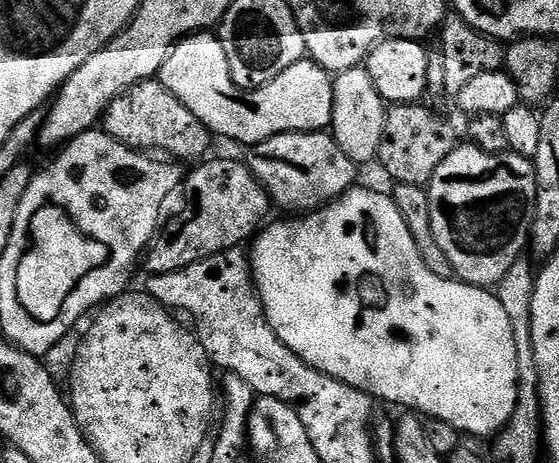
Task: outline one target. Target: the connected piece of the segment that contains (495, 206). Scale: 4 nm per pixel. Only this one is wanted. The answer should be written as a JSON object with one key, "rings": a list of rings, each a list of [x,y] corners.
{"rings":[[[459,143],[437,167],[426,190],[433,239],[445,251],[455,277],[467,285],[498,286],[529,245],[537,203],[534,160],[510,151],[490,154],[476,145]]]}

